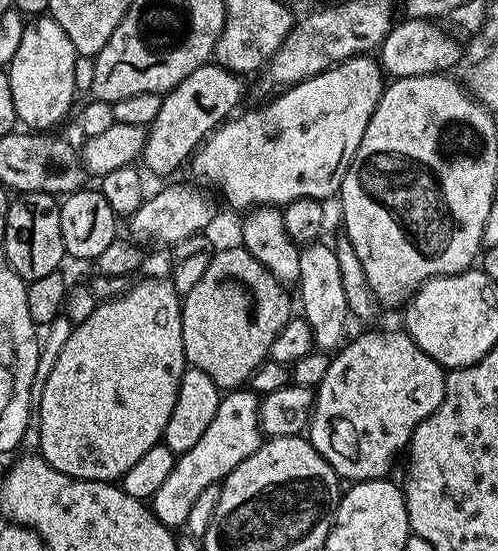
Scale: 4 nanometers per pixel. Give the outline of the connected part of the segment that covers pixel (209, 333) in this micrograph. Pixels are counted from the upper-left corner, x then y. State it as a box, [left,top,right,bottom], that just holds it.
[180,246,294,390]

